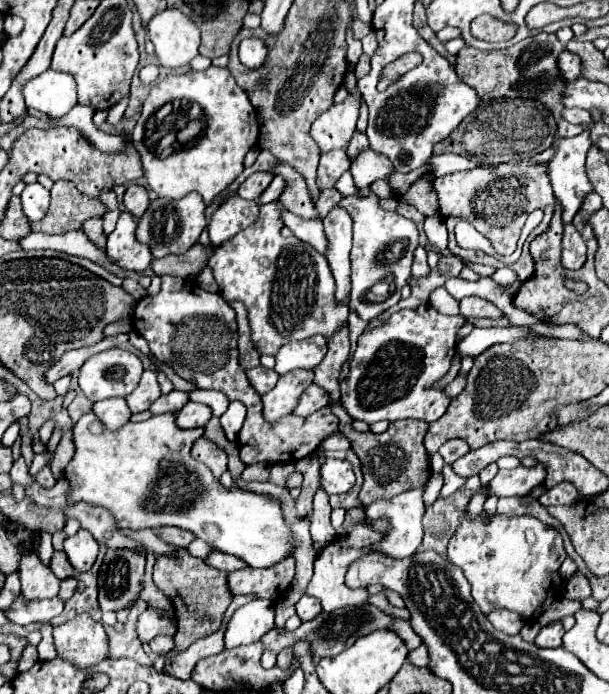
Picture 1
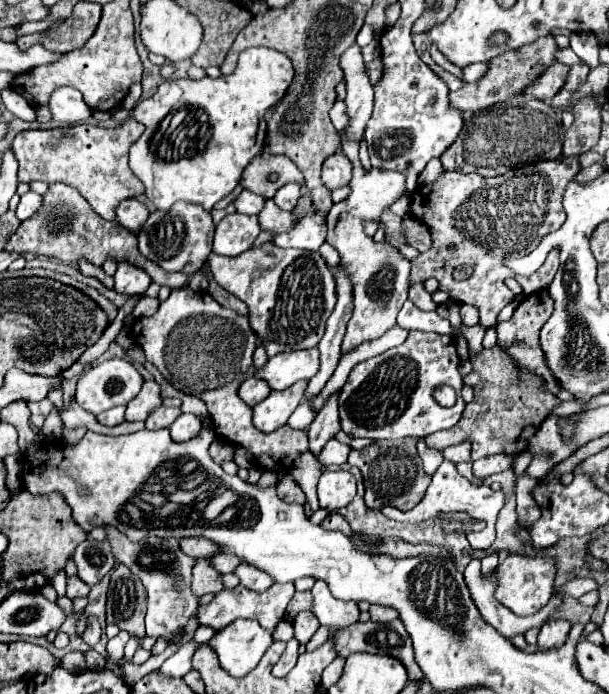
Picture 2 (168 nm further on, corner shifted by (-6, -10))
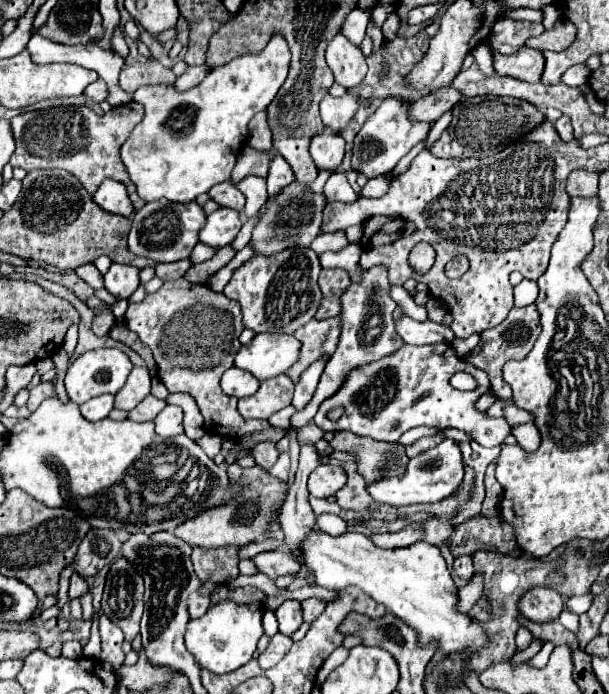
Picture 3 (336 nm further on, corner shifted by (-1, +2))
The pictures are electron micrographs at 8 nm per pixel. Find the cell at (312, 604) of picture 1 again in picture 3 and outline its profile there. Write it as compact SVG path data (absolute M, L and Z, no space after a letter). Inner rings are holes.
M287 600L275 610L275 618L279 622L279 632L291 636L303 622L301 618L301 604L297 600Z

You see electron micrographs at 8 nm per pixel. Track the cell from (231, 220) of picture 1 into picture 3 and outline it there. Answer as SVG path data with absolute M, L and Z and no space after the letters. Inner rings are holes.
M219 208L207 216L207 222L199 232L199 242L211 248L223 248L235 240L241 226L243 224L239 212L233 212L229 208Z

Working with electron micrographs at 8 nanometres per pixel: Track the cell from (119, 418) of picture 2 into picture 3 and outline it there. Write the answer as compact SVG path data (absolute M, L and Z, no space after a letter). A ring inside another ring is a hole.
M111 394L97 396L97 398L81 404L79 410L81 410L81 416L85 416L85 420L91 420L91 422L103 420L113 410L113 396Z

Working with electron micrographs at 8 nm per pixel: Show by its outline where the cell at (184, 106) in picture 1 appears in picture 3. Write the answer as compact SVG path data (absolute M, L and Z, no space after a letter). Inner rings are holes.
M279 34L269 40L265 50L257 56L241 56L231 60L225 66L213 68L199 86L191 88L189 92L175 92L173 86L141 86L133 100L145 106L145 118L137 124L131 132L129 140L121 146L121 162L137 186L137 194L145 200L159 200L167 198L169 202L193 202L199 194L207 192L213 184L231 180L231 170L237 162L237 154L241 152L247 140L247 124L249 120L265 110L269 102L275 98L277 90L285 82L289 70L291 52L285 38Z

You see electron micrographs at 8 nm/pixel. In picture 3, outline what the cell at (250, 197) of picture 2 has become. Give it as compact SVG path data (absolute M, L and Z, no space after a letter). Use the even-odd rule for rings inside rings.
M233 182L215 184L207 194L209 194L211 200L215 200L223 208L233 208L233 210L241 212L243 206L245 206L245 198L241 196L241 192L237 192L237 188L235 188Z

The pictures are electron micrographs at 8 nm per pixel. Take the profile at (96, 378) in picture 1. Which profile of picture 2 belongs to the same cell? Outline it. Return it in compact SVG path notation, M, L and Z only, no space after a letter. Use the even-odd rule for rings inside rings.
M112 358L112 360L106 360L102 364L94 364L90 370L84 372L84 376L80 376L78 386L76 386L76 402L84 410L88 410L96 416L96 414L110 410L114 406L128 404L134 396L138 396L142 384L144 384L144 378L130 362L126 362L122 358Z

